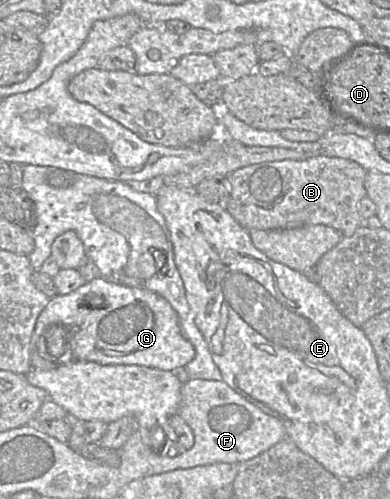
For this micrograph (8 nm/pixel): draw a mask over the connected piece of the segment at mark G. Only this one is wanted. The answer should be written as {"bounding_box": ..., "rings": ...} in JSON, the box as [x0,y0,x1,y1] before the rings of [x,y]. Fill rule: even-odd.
{"bounding_box":[31,277,195,371],"rings":[[[101,277],[86,282],[69,294],[50,298],[36,321],[31,338],[31,367],[42,371],[72,359],[177,371],[194,357],[195,349],[183,336],[178,315],[164,297],[150,290],[111,283]],[[44,331],[48,334],[46,342],[54,342],[54,348],[61,351],[57,361],[45,359],[44,345],[39,349],[36,345]]]}

